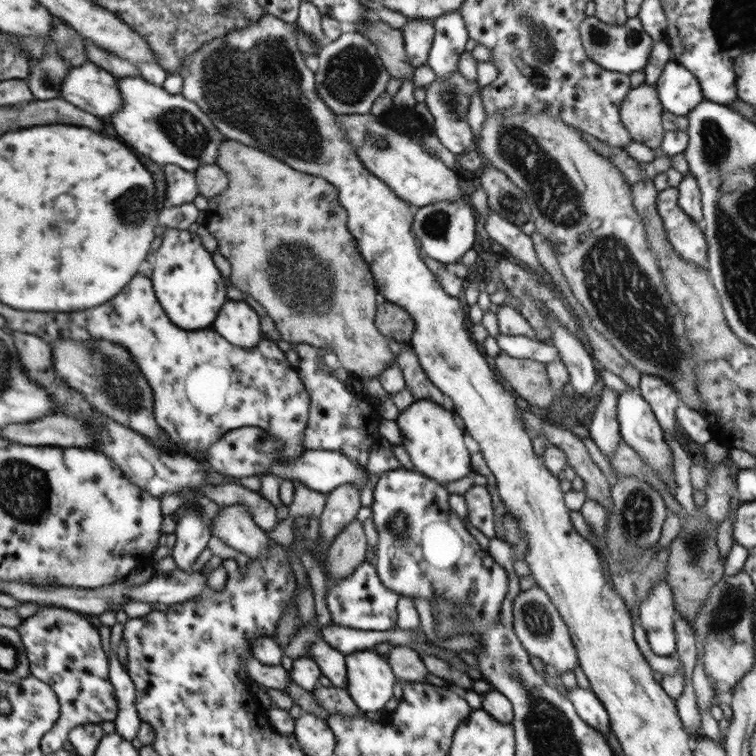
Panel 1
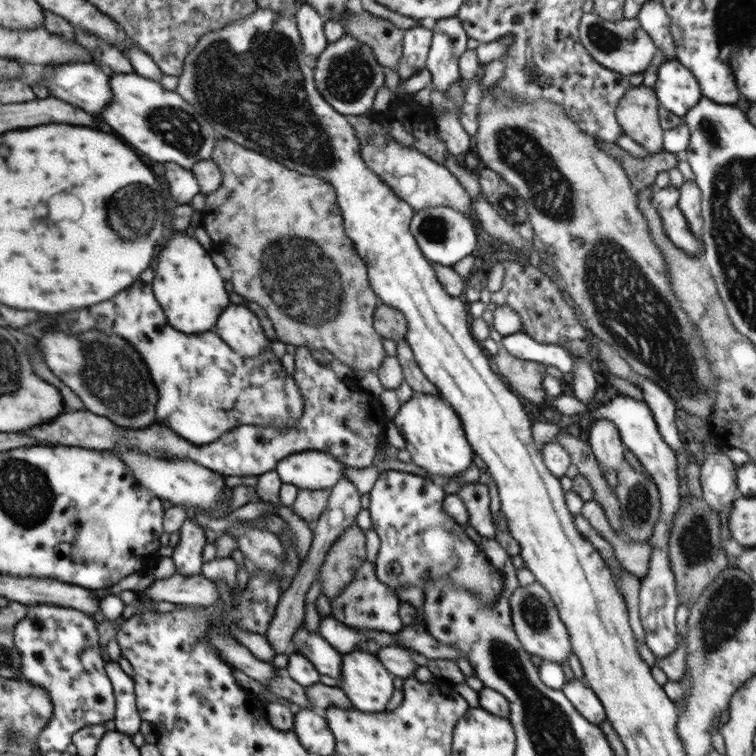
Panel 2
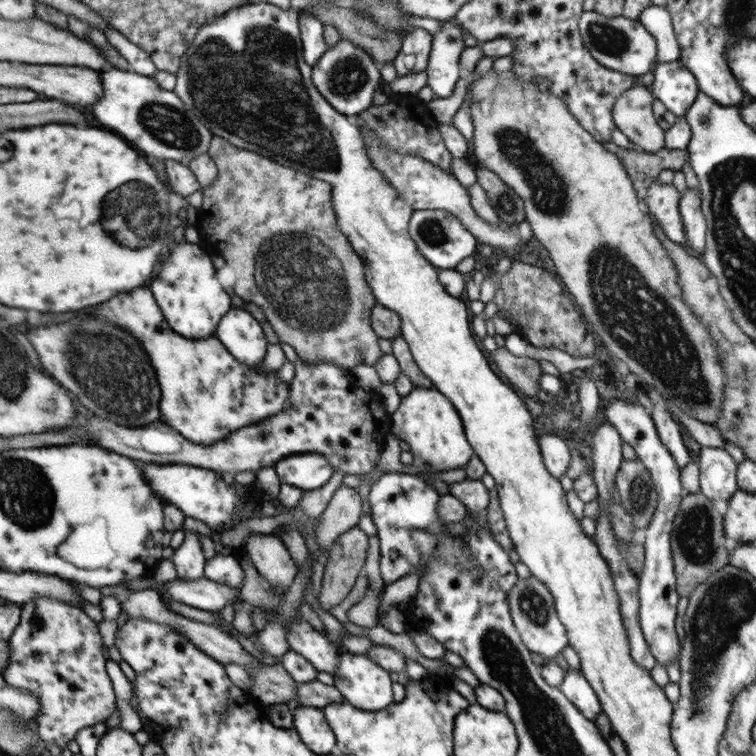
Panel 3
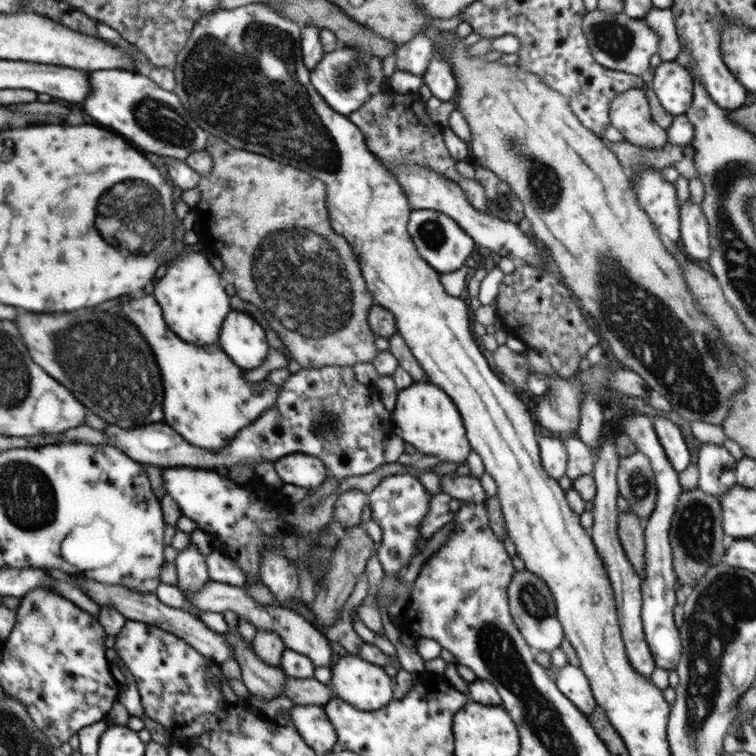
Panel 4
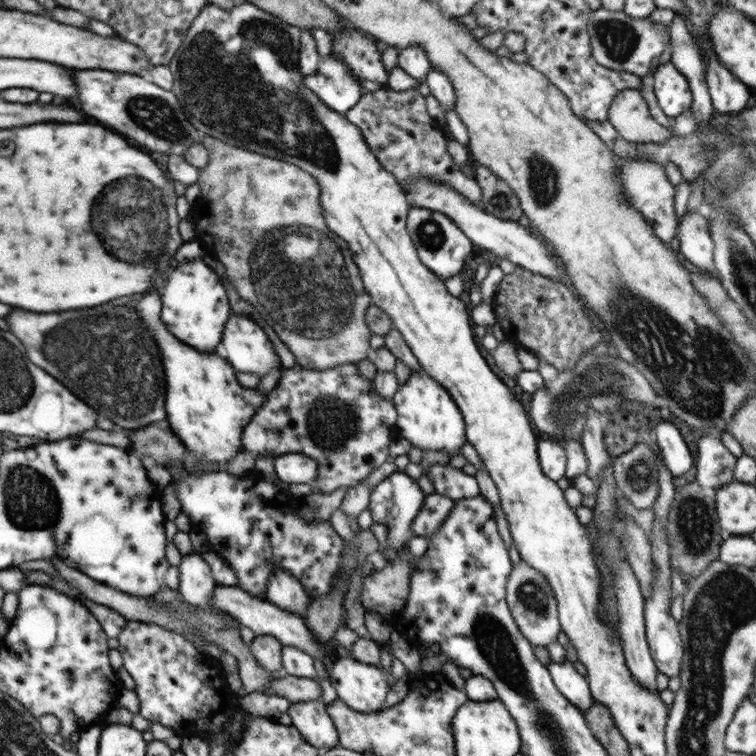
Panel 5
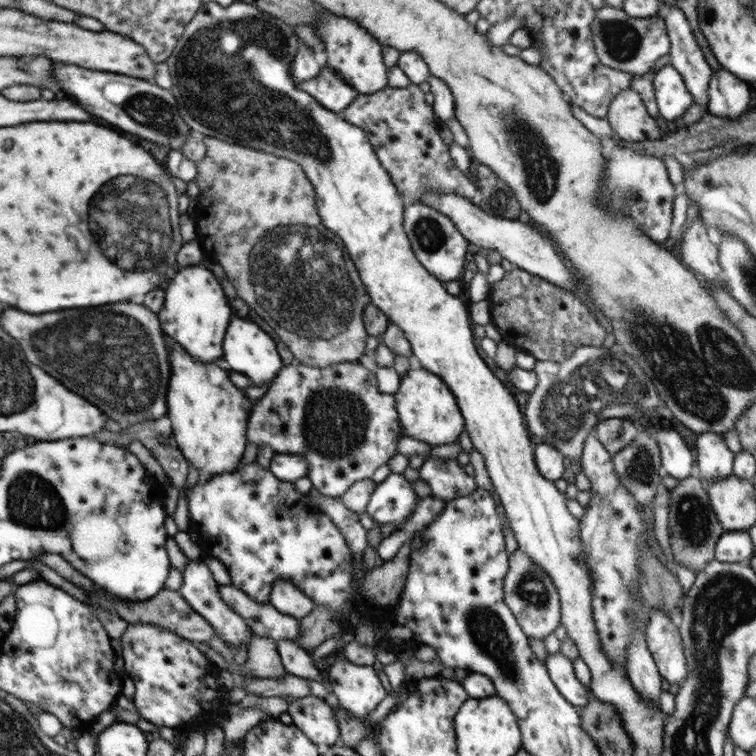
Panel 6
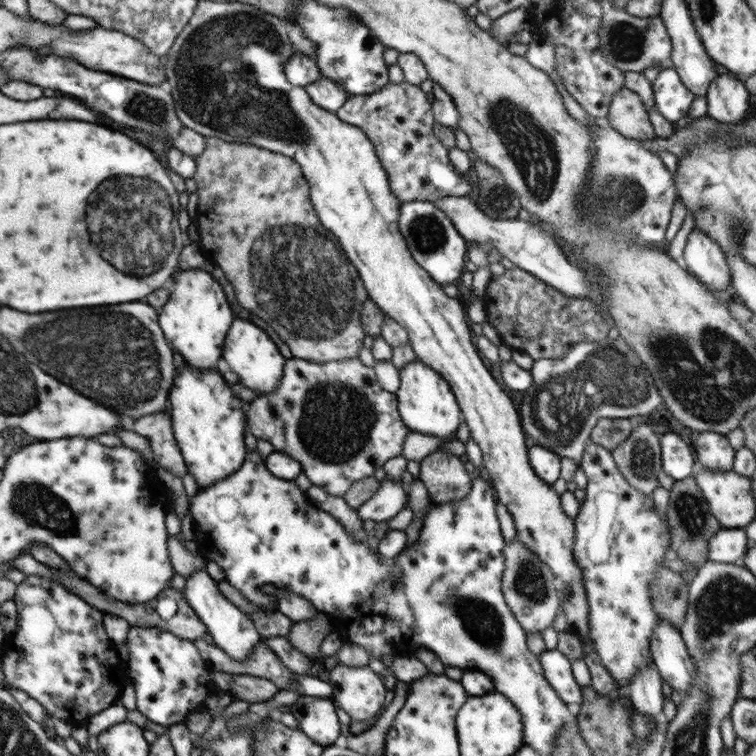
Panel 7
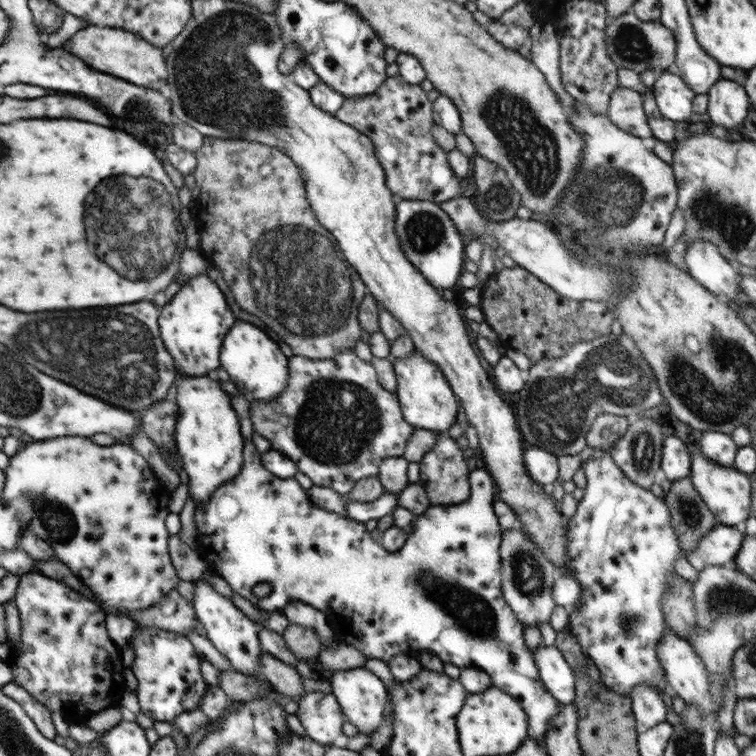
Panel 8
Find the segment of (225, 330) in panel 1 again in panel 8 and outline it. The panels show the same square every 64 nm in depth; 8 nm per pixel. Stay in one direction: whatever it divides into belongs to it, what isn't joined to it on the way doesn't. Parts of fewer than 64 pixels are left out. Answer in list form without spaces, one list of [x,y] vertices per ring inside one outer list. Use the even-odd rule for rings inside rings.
[[[238,322],[226,333],[220,362],[221,368],[230,375],[230,381],[244,394],[248,404],[274,401],[289,386],[289,358],[282,354],[275,341],[248,322]]]

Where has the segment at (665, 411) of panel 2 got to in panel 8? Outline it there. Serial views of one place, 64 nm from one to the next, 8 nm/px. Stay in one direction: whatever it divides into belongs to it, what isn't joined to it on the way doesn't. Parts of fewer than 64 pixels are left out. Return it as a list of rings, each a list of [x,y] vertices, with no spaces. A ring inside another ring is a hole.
[[[675,435],[664,438],[661,468],[666,479],[674,482],[689,477],[691,466],[692,458],[684,441]]]

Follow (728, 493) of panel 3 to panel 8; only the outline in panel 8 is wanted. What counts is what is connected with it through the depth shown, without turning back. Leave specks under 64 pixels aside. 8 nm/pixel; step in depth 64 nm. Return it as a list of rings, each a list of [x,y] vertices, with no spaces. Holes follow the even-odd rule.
[[[703,431],[697,444],[697,450],[702,451],[706,459],[730,467],[734,464],[738,449],[731,435],[723,432]]]

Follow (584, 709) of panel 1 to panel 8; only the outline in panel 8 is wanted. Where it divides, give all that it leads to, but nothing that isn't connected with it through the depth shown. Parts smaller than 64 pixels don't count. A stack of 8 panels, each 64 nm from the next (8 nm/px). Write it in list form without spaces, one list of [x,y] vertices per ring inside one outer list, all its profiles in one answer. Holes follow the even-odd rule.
[[[555,645],[536,647],[534,662],[544,688],[560,703],[576,700],[576,678],[570,664]]]

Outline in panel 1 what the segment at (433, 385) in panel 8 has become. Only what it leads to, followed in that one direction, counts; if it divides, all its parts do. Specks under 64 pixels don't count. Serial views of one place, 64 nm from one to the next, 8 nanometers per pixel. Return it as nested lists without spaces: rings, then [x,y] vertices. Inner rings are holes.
[[[415,400],[399,412],[395,421],[400,430],[402,445],[410,455],[413,468],[420,474],[445,486],[470,474],[472,454],[466,447],[465,429],[450,407],[439,406],[432,400]]]

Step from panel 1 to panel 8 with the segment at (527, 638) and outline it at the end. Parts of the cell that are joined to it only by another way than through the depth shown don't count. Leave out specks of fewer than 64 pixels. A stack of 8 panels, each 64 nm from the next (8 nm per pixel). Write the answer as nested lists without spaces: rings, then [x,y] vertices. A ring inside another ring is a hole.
[[[520,520],[502,533],[500,543],[500,558],[502,562],[502,594],[514,611],[517,620],[523,626],[540,627],[550,619],[556,602],[552,596],[552,587],[559,576],[558,567],[540,551],[536,541],[526,535]]]

